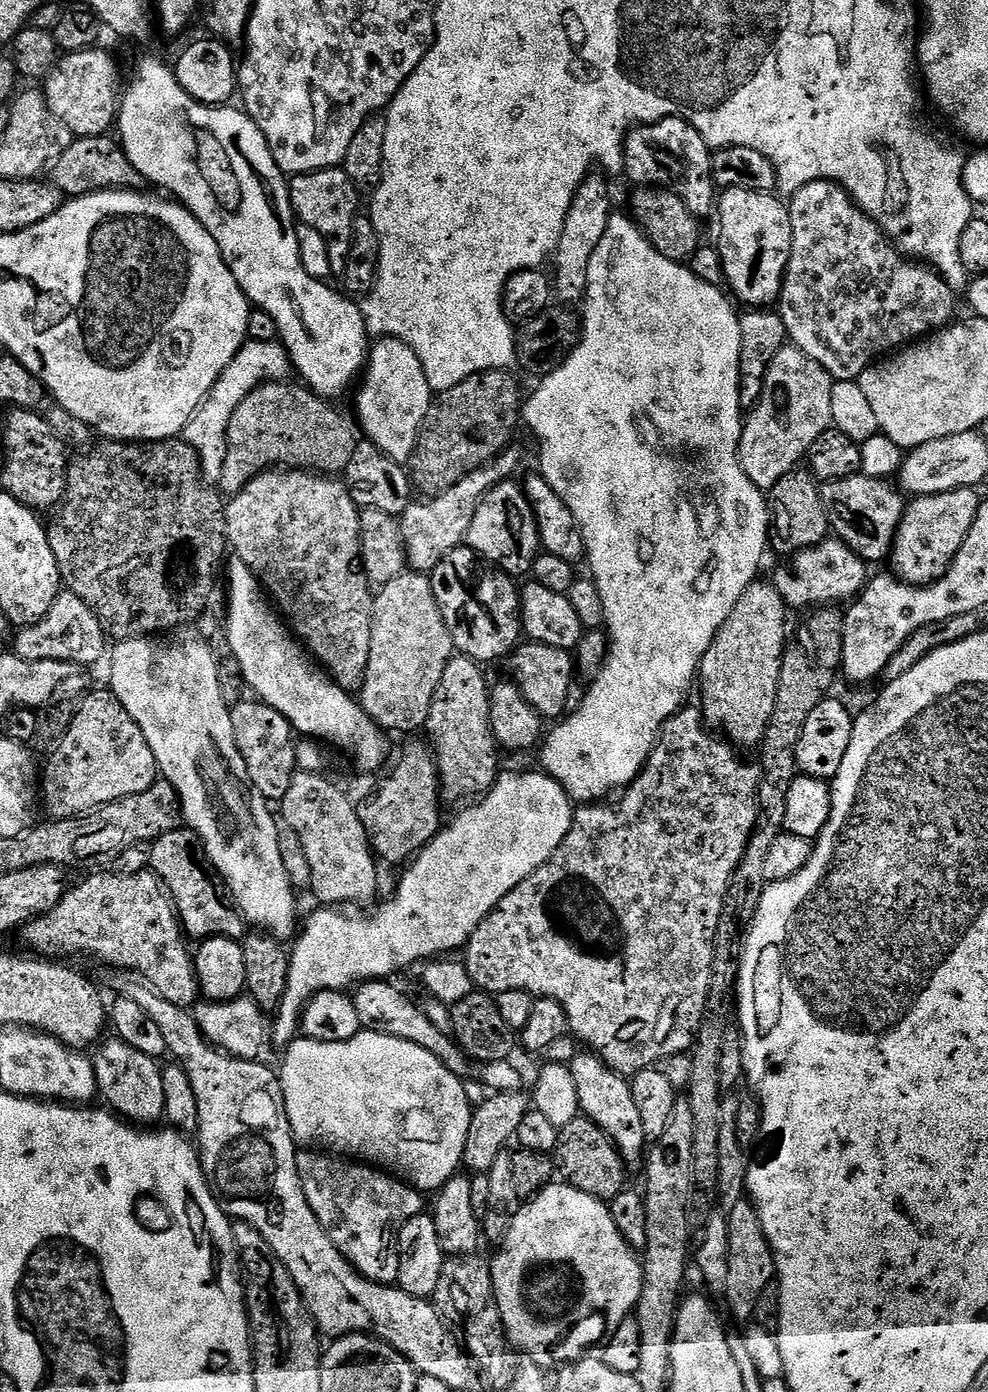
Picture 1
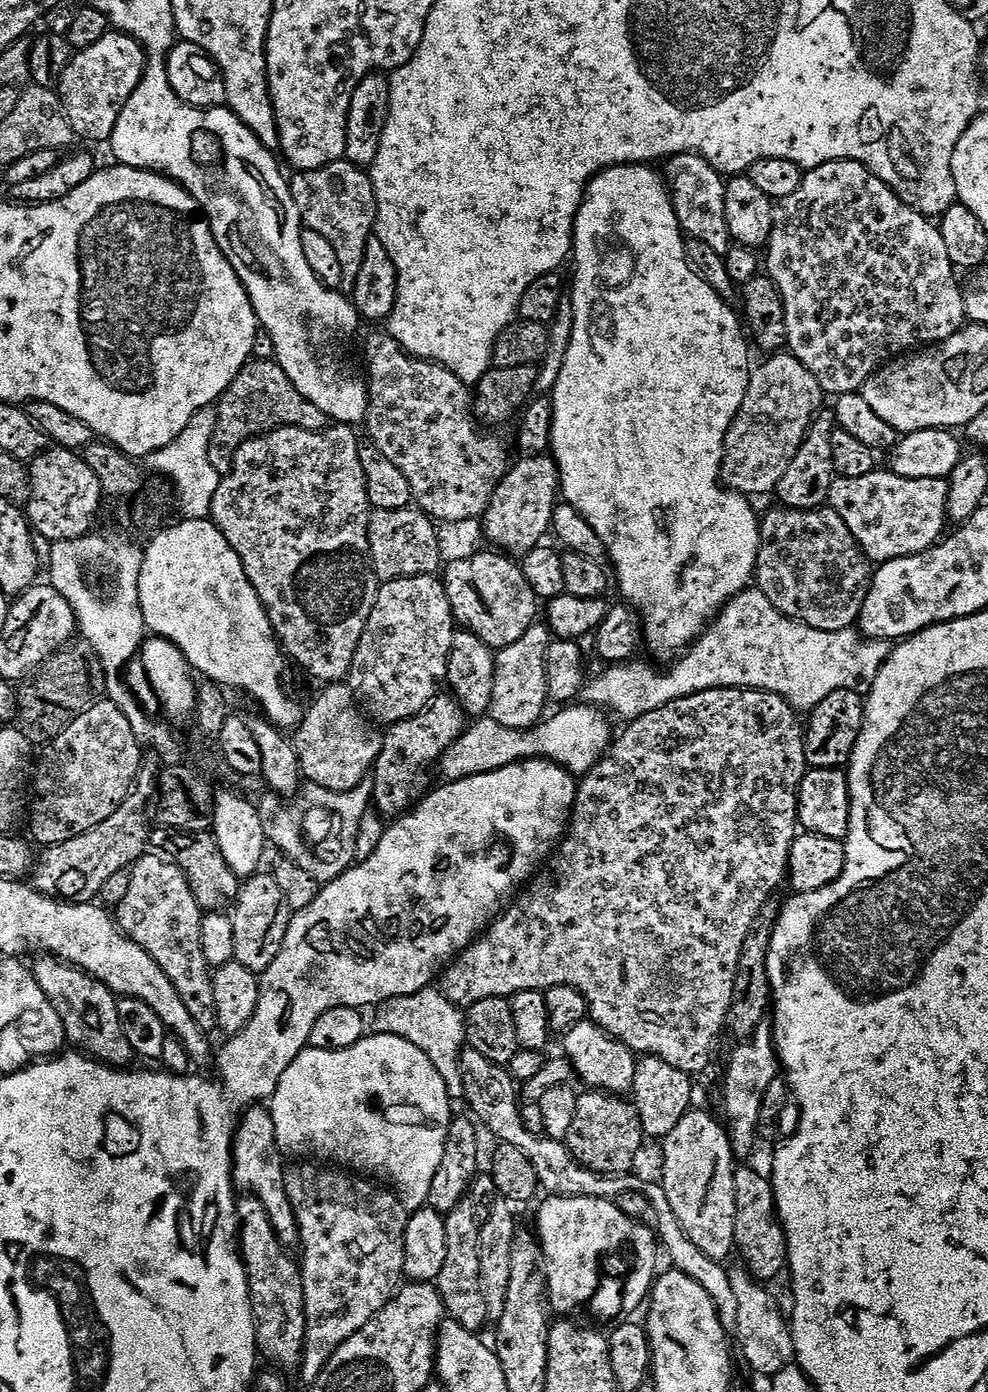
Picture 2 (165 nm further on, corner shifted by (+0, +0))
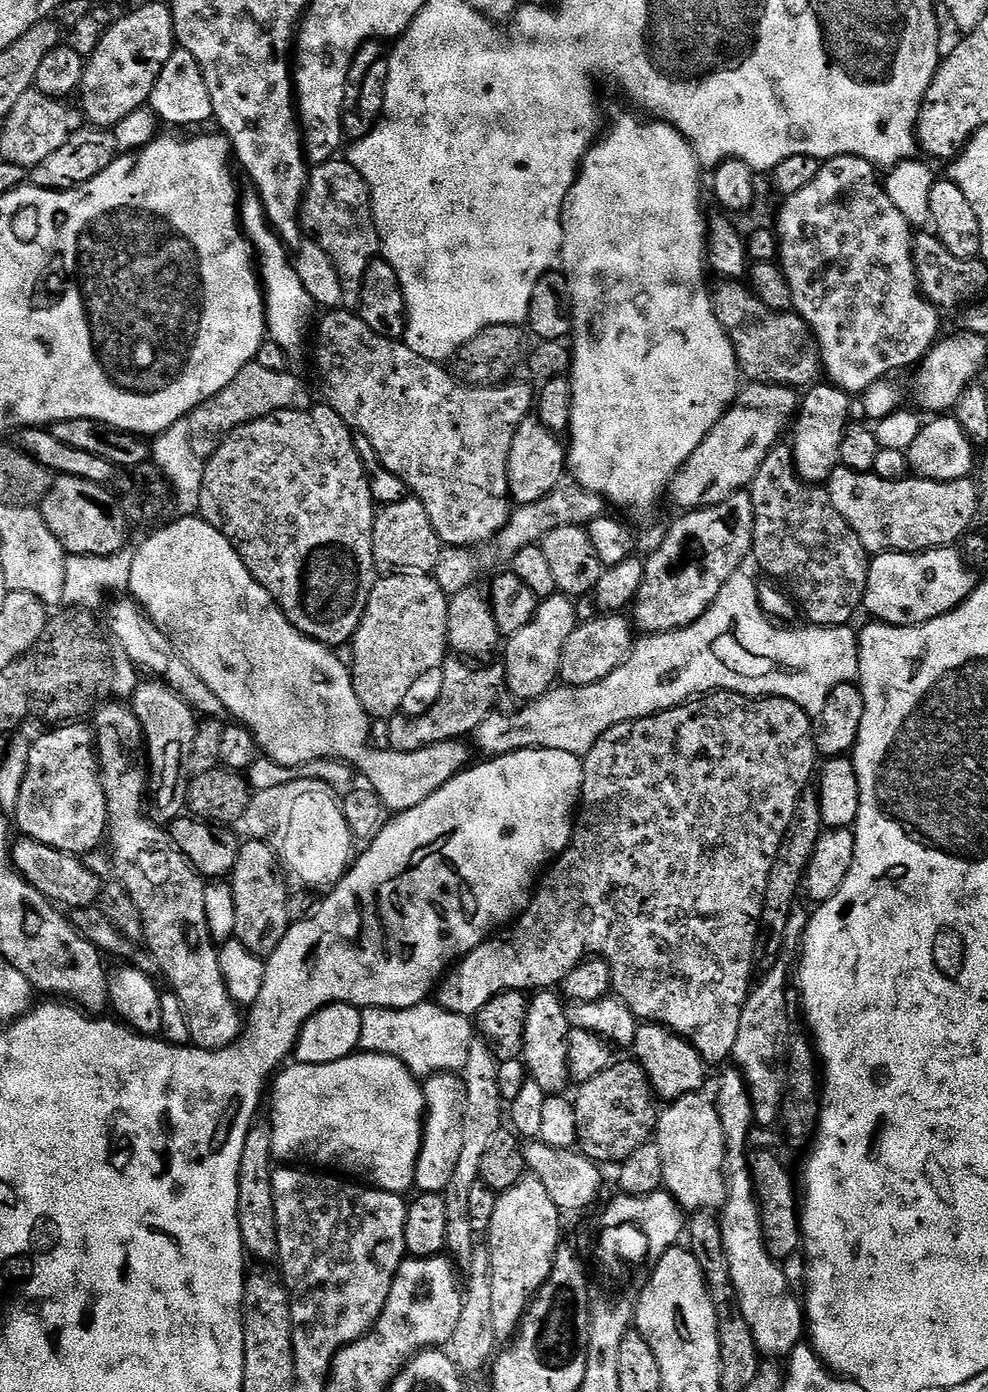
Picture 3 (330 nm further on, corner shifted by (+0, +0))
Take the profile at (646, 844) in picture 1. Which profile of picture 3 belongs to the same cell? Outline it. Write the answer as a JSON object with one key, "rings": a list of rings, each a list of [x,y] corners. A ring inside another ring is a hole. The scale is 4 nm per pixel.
{"rings":[[[709,692],[676,708],[655,712],[641,720],[615,724],[610,730],[606,730],[606,734],[602,734],[598,743],[582,757],[584,781],[568,849],[556,857],[543,873],[531,900],[528,901],[528,907],[515,921],[489,936],[443,977],[438,988],[440,1005],[454,1014],[472,1018],[499,992],[527,993],[528,988],[555,989],[562,982],[562,978],[566,978],[566,974],[574,970],[574,966],[578,966],[590,956],[599,956],[610,968],[612,992],[616,999],[630,1008],[637,1021],[661,1024],[663,1028],[669,1028],[692,1043],[705,1065],[723,1065],[723,1060],[727,1061],[734,1050],[742,1010],[754,980],[752,959],[755,961],[758,956],[760,915],[764,909],[770,866],[774,866],[774,858],[784,845],[784,835],[790,826],[790,818],[794,818],[794,802],[804,793],[805,788],[809,787],[811,780],[808,779],[811,776],[813,779],[818,768],[812,721],[813,717],[804,712],[802,706],[786,698],[757,698],[743,696],[737,692]]]}

